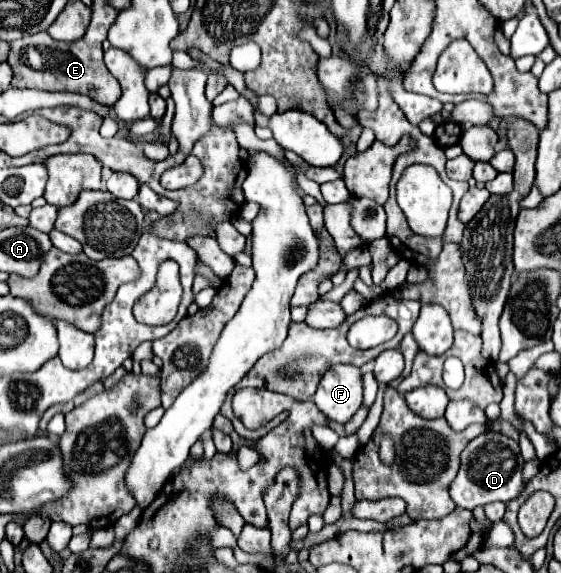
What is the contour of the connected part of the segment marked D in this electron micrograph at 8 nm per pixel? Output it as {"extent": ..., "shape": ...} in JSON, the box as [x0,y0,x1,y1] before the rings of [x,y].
{"extent":[451,431,525,511],"shape":[[[487,431],[477,439],[473,439],[461,453],[461,469],[455,481],[451,483],[451,499],[455,501],[457,507],[469,509],[469,511],[493,501],[501,501],[501,503],[513,501],[525,489],[523,465],[525,465],[525,459],[519,453],[517,441],[505,437],[503,433]]]}

